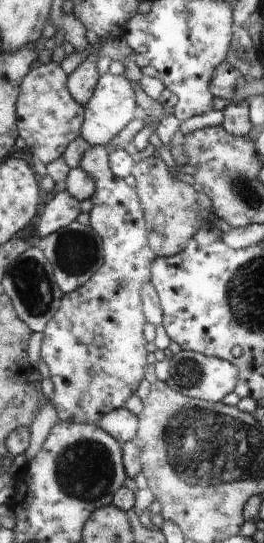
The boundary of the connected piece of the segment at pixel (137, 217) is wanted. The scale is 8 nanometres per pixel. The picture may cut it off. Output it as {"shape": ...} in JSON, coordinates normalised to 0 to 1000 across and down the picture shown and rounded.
{"shape":[[[333,271],[311,282],[303,311],[333,315],[371,341],[371,352],[348,366],[356,385],[341,389],[341,414],[379,433],[386,451],[386,488],[379,499],[303,532],[250,543],[235,551],[227,573],[197,584],[174,602],[159,661],[189,680],[189,698],[205,705],[205,727],[189,738],[212,746],[227,775],[303,779],[303,783],[364,783],[394,764],[417,757],[447,757],[477,731],[508,724],[515,709],[538,702],[545,691],[545,621],[538,621],[538,565],[523,551],[530,521],[561,517],[561,492],[591,473],[553,451],[553,411],[545,389],[530,381],[523,359],[508,348],[477,344],[462,330],[439,330],[409,308],[409,285],[394,271]]]}

